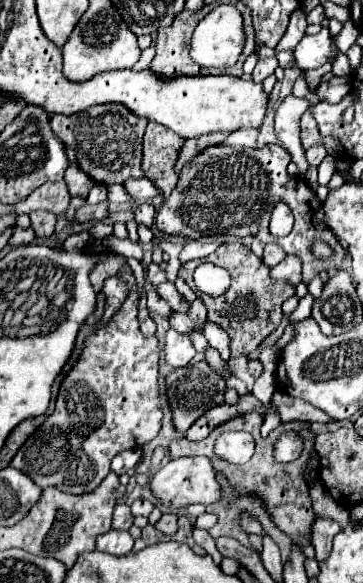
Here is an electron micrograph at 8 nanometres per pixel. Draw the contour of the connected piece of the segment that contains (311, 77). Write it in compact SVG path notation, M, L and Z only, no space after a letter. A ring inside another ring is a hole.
M330 60L321 67L316 69L307 70L305 77L309 88L313 91L317 91L318 87L321 84L322 77L328 72L332 70L332 65L335 60Z

